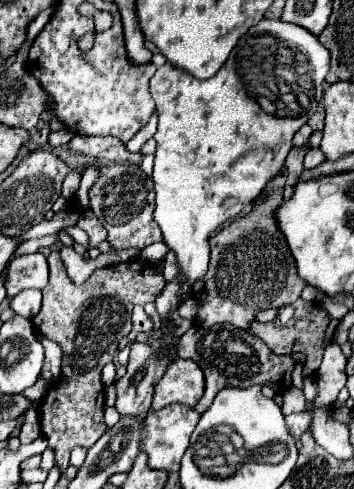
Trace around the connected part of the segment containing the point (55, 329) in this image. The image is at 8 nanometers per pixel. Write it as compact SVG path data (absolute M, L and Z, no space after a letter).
M58 251L48 255L48 265L50 281L42 289L42 309L34 317L34 327L62 347L64 359L60 381L40 401L40 427L48 439L48 447L54 451L54 463L64 473L70 451L74 447L90 449L108 429L104 423L104 385L100 371L118 351L118 341L132 331L132 307L154 301L166 281L158 263L144 259L96 269L82 285L70 281Z

